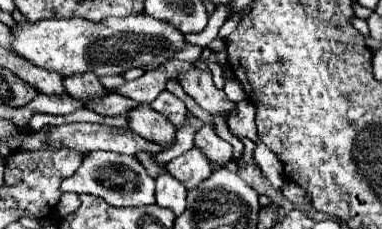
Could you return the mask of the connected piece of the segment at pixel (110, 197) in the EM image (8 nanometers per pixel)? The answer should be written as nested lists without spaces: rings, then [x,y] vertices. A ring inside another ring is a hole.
[[[88,152],[82,166],[64,180],[62,192],[76,192],[76,194],[90,194],[106,200],[110,206],[116,208],[140,208],[148,204],[156,204],[154,200],[154,180],[146,174],[142,164],[134,156],[116,154],[116,152]]]

